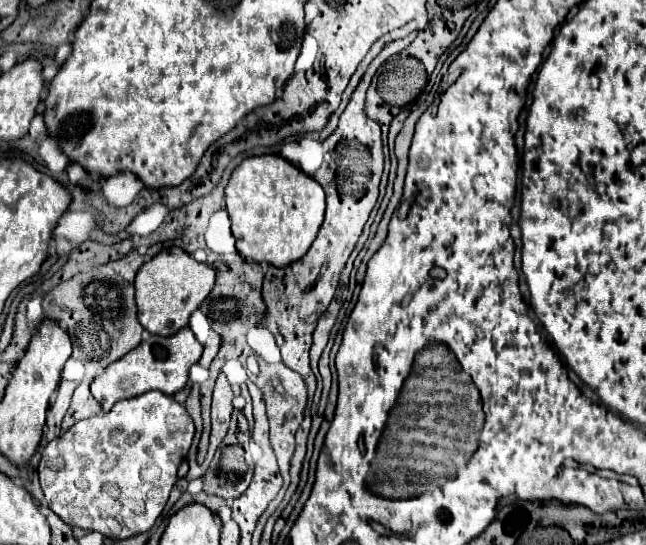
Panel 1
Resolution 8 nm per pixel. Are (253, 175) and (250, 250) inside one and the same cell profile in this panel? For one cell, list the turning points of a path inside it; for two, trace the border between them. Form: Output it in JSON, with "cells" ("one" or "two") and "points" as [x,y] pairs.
{"cells":"one","points":[[249,213]]}

